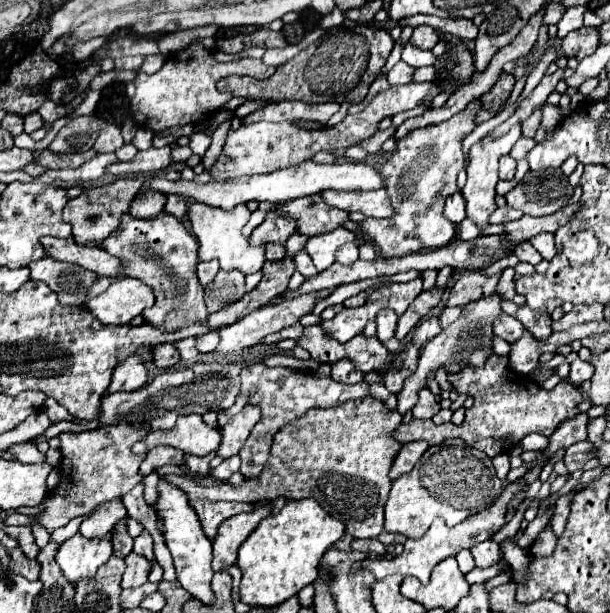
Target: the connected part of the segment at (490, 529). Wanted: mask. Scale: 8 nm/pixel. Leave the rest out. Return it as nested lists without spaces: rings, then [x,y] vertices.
[[[519,478],[517,482],[511,482],[509,486],[505,486],[503,494],[499,496],[499,500],[495,500],[495,504],[491,504],[487,510],[479,512],[479,514],[471,514],[467,520],[463,520],[461,524],[449,528],[441,518],[437,518],[431,528],[425,532],[423,538],[419,540],[407,540],[405,542],[405,550],[399,554],[399,556],[393,556],[393,558],[365,558],[361,562],[355,562],[353,564],[353,570],[357,568],[367,568],[373,572],[373,576],[377,580],[383,580],[385,576],[391,576],[391,574],[401,574],[401,576],[415,576],[419,578],[423,584],[427,584],[429,580],[429,574],[431,570],[435,568],[435,564],[439,564],[441,560],[449,558],[449,556],[455,556],[459,550],[463,548],[471,548],[487,538],[491,538],[503,524],[505,524],[505,512],[507,512],[507,504],[511,502],[511,498],[515,496],[515,492],[519,490],[519,484],[523,484],[523,480]]]

